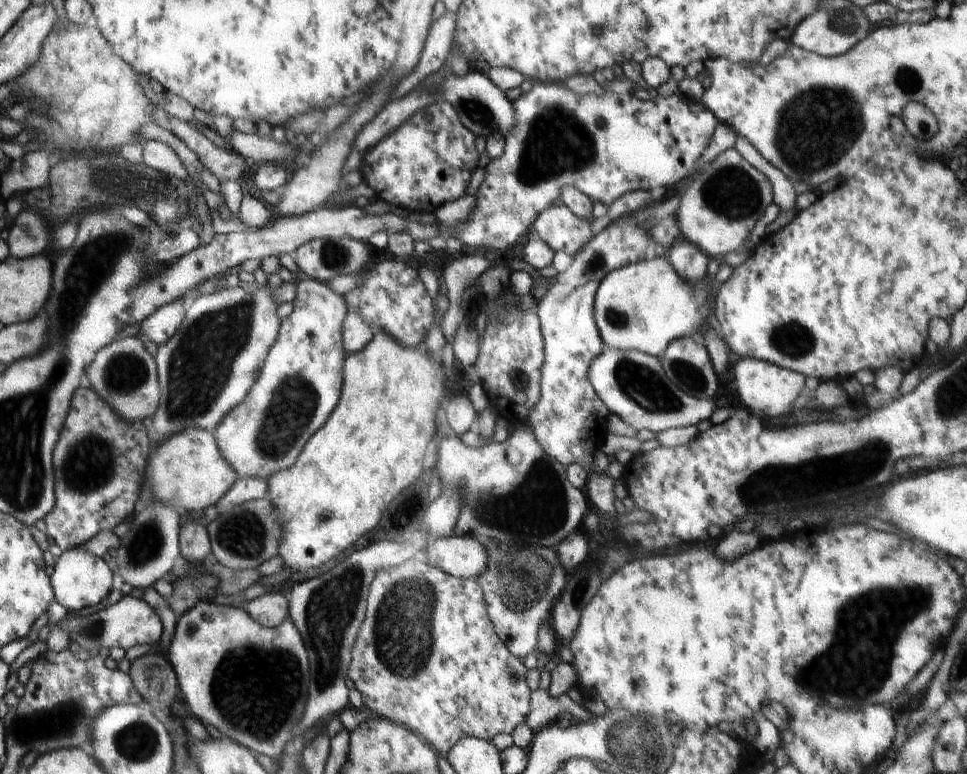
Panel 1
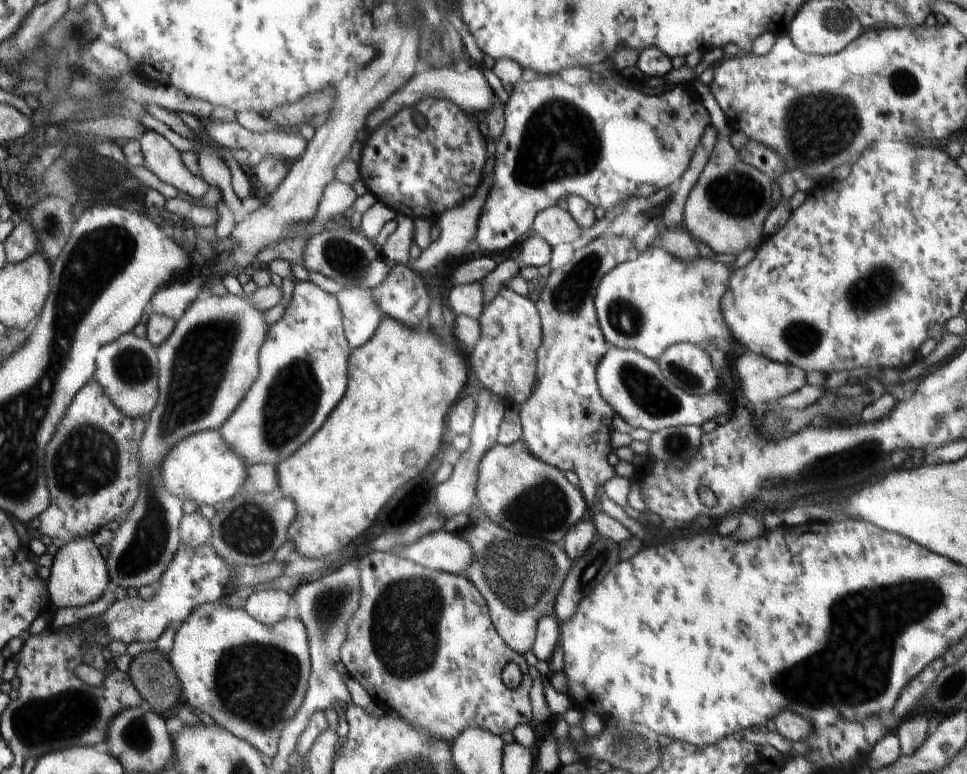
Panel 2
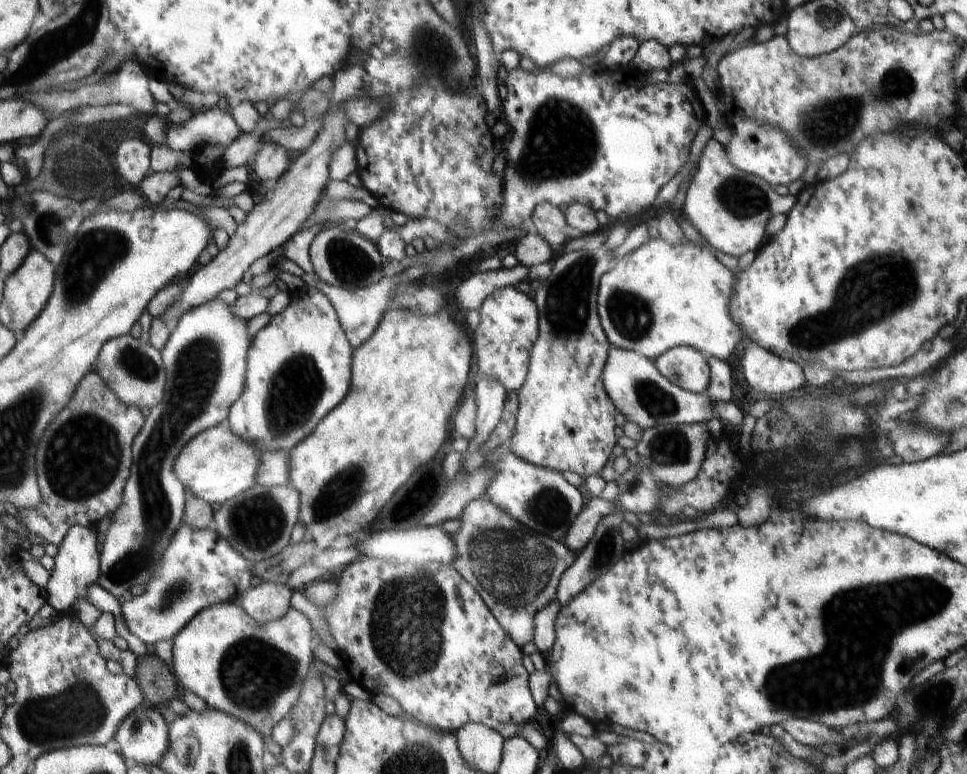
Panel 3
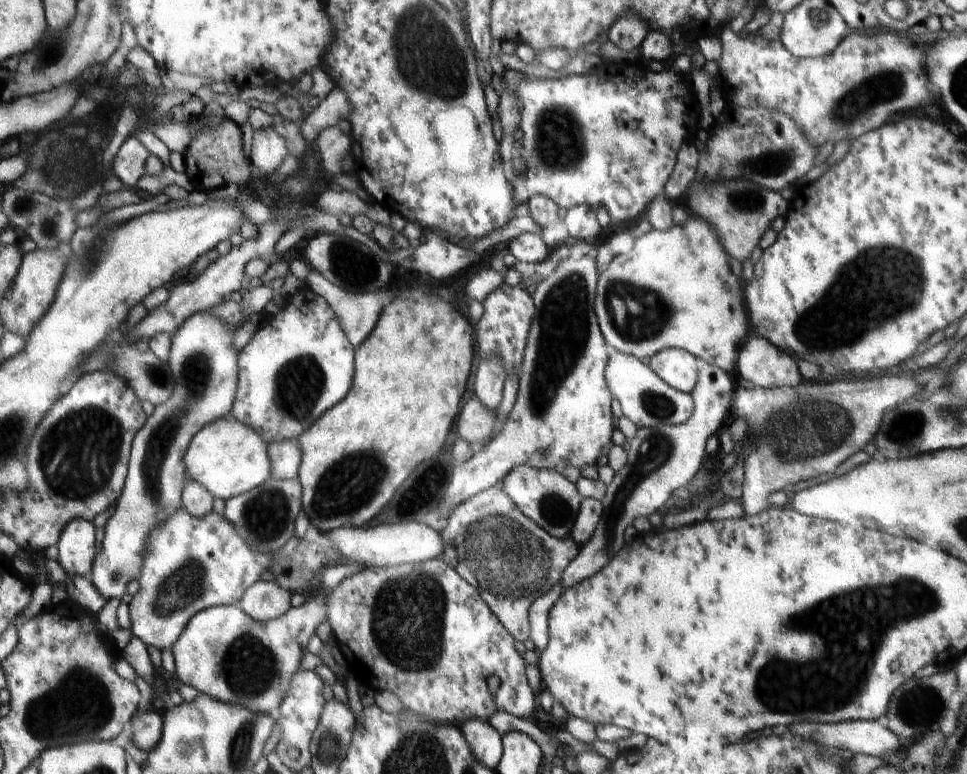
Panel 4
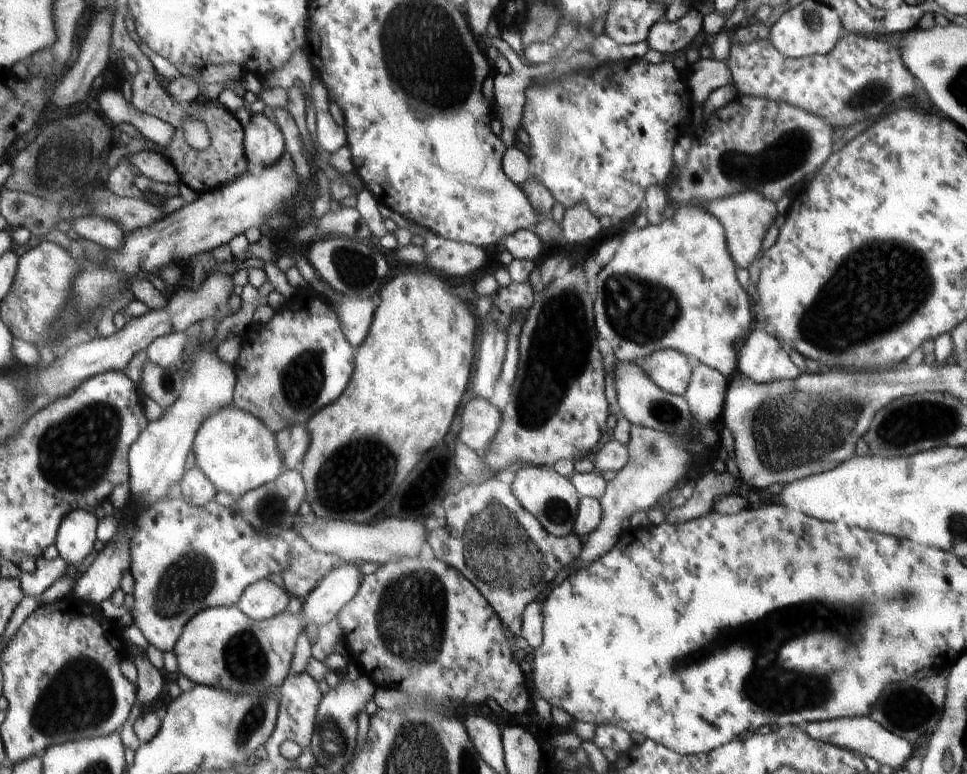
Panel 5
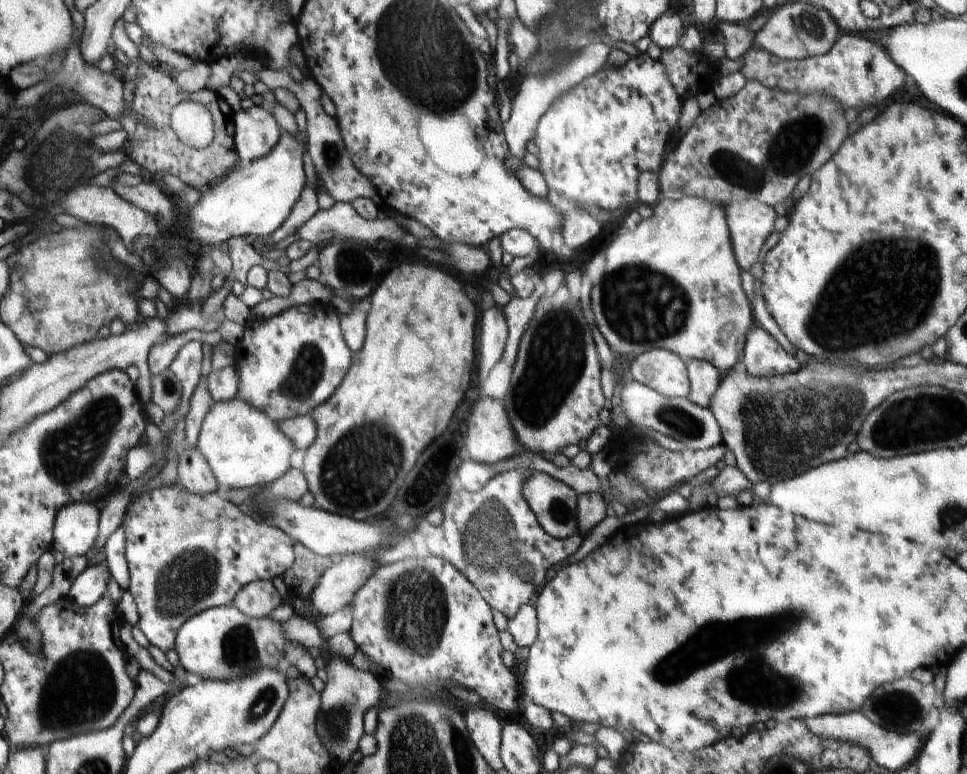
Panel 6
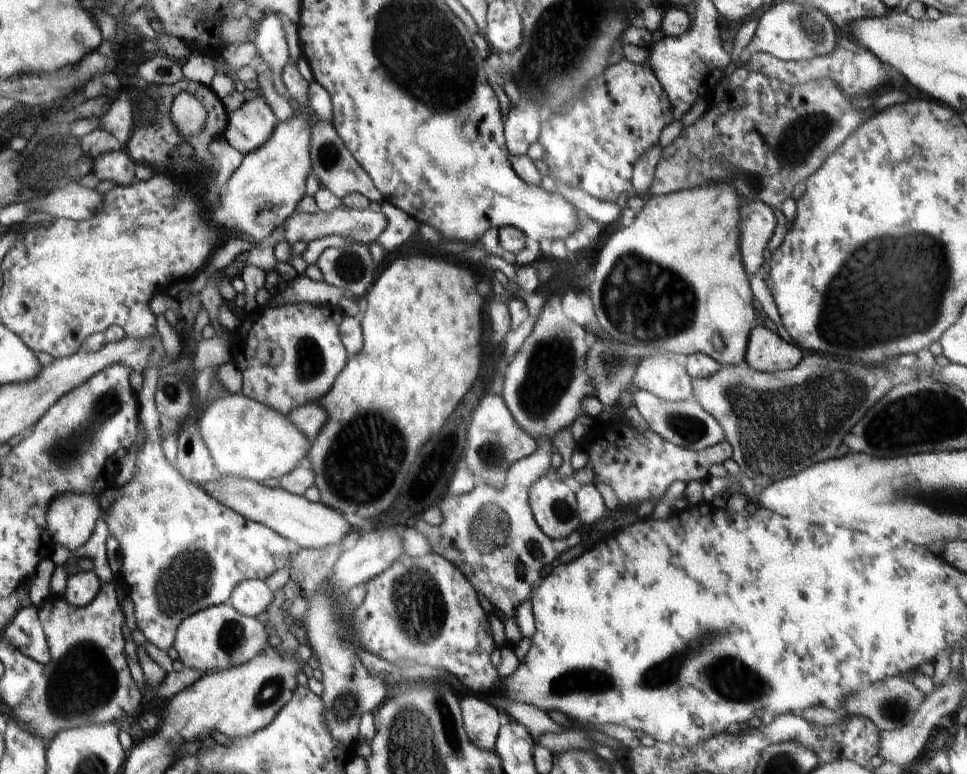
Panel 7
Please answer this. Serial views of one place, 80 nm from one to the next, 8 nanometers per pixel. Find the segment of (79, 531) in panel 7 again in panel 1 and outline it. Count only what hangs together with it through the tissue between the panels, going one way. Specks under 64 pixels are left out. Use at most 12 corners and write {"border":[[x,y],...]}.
{"border":[[68,549],[56,558],[60,606],[84,613],[104,605],[111,564]]}

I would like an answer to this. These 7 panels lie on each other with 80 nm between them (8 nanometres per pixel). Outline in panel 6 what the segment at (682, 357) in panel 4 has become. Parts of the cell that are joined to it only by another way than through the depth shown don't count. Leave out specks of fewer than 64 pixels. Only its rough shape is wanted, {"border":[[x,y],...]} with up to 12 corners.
{"border":[[668,349],[640,353],[632,378],[668,398],[687,397],[687,363]]}

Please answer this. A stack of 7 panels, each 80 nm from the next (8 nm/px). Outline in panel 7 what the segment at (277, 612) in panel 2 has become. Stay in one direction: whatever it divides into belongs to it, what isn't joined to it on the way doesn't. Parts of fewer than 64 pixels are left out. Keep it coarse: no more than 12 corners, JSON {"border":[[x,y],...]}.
{"border":[[263,580],[236,586],[228,604],[256,617],[275,594]]}

